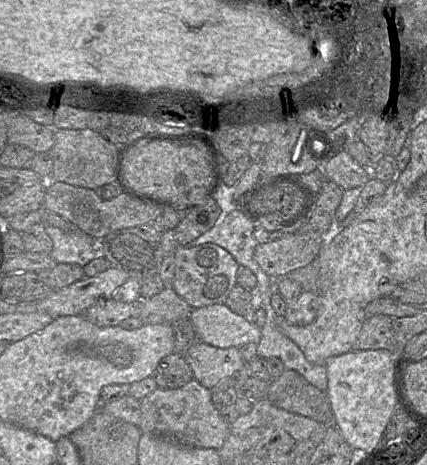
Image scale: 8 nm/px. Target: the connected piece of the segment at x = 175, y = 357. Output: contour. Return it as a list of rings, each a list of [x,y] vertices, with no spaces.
[[[172,353],[160,360],[152,377],[160,389],[176,389],[191,381],[194,375],[184,355]]]

